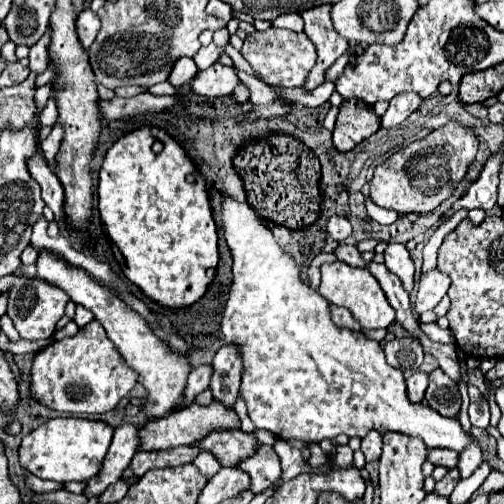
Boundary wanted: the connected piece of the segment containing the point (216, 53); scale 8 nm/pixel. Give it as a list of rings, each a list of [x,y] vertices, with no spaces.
[[[212,42],[212,44],[202,46],[202,48],[198,50],[198,54],[194,56],[194,62],[198,64],[200,70],[204,70],[204,68],[210,68],[212,64],[216,64],[220,56],[222,56],[222,48]]]

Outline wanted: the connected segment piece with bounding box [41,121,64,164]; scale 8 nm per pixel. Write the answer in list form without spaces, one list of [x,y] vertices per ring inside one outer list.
[[[56,121],[50,135],[41,142],[45,160],[49,162],[49,164],[51,164],[55,159],[63,138],[63,133],[63,127],[58,121]]]

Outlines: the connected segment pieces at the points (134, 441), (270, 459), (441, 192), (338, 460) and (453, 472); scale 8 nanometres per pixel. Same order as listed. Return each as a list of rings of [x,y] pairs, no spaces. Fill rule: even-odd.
[[[136,424],[118,426],[114,430],[114,440],[110,444],[100,476],[94,480],[88,480],[86,496],[92,498],[96,494],[102,494],[110,484],[114,484],[122,476],[122,472],[128,468],[132,456],[138,450],[140,450],[140,426]]]
[[[258,444],[256,446],[256,452],[254,456],[242,460],[238,464],[240,470],[244,470],[248,476],[250,476],[250,490],[254,494],[266,490],[270,484],[274,484],[282,470],[280,470],[280,458],[278,454],[274,452],[272,446],[266,446],[266,444]]]
[[[450,120],[442,128],[432,130],[424,138],[392,154],[386,162],[378,164],[370,182],[370,198],[374,204],[396,210],[400,214],[432,212],[452,196],[454,188],[474,162],[476,152],[478,136],[474,134],[474,128]],[[438,136],[454,136],[454,140],[438,140]]]
[[[348,445],[337,446],[337,451],[332,461],[339,468],[350,468],[353,462],[353,450]]]
[[[450,468],[448,474],[446,474],[440,482],[436,482],[436,492],[442,494],[442,496],[450,496],[458,482],[460,482],[460,472],[458,472],[458,468]]]

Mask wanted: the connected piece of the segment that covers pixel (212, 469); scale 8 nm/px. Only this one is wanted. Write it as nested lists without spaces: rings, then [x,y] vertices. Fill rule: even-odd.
[[[202,454],[196,458],[194,466],[198,466],[198,470],[206,476],[206,478],[212,478],[218,470],[220,470],[220,464],[216,458],[212,458],[212,454]]]

